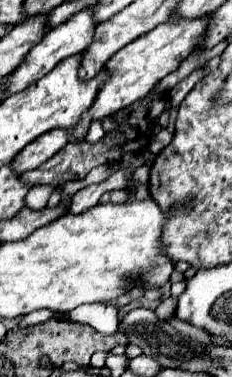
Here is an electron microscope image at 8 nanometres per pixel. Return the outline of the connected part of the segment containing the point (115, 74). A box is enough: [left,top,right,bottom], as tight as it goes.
[73,16,209,142]

